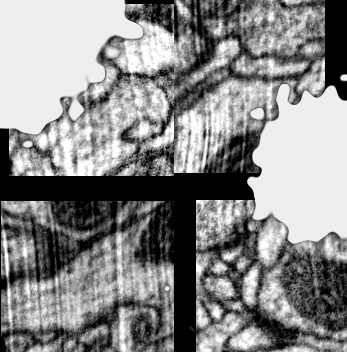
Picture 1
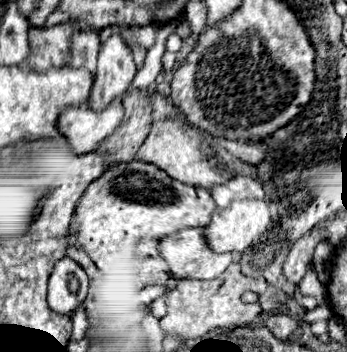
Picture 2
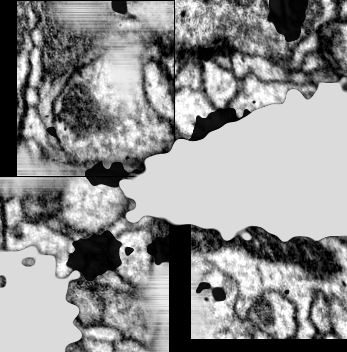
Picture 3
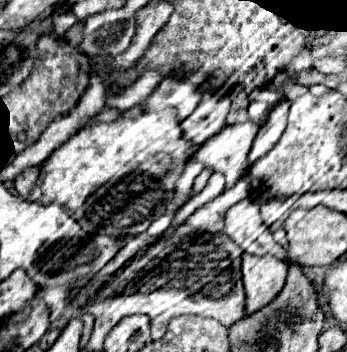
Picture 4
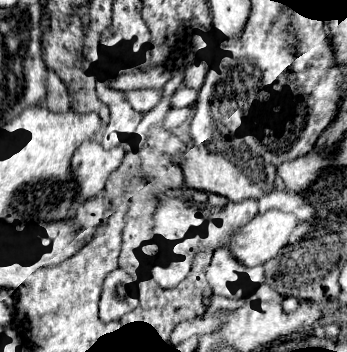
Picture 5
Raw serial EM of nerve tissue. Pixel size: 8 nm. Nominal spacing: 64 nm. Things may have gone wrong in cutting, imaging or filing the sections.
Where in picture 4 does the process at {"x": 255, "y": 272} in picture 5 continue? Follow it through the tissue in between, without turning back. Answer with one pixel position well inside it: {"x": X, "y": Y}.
{"x": 265, "y": 277}

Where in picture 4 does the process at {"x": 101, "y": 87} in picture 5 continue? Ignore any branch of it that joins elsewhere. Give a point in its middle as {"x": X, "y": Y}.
{"x": 209, "y": 118}

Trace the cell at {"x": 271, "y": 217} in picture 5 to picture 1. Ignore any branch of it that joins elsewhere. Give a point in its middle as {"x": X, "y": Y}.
{"x": 149, "y": 48}

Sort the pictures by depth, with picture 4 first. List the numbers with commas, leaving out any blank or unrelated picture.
4, 3, 1, 2, 5

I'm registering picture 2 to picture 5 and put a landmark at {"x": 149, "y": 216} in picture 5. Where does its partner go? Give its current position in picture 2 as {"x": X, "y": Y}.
{"x": 92, "y": 201}

